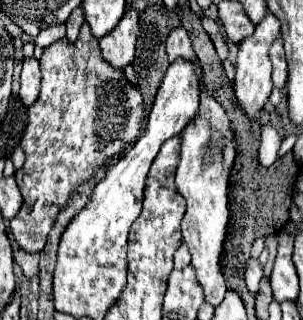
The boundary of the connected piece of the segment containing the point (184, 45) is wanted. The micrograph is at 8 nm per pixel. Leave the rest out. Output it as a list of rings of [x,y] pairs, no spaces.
[[[183,26],[175,28],[169,32],[167,42],[165,42],[165,50],[169,56],[169,62],[173,62],[175,58],[185,58],[185,60],[195,60],[195,52],[191,48],[191,40],[189,34]]]

